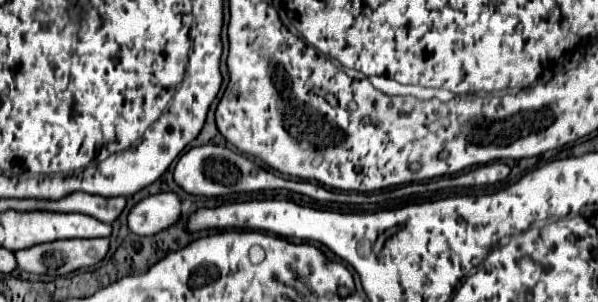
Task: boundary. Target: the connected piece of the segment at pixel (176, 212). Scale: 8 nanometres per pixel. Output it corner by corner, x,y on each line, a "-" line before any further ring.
177,193
151,195
139,201
129,213
129,229
135,235
147,237
171,227
181,217
181,199

